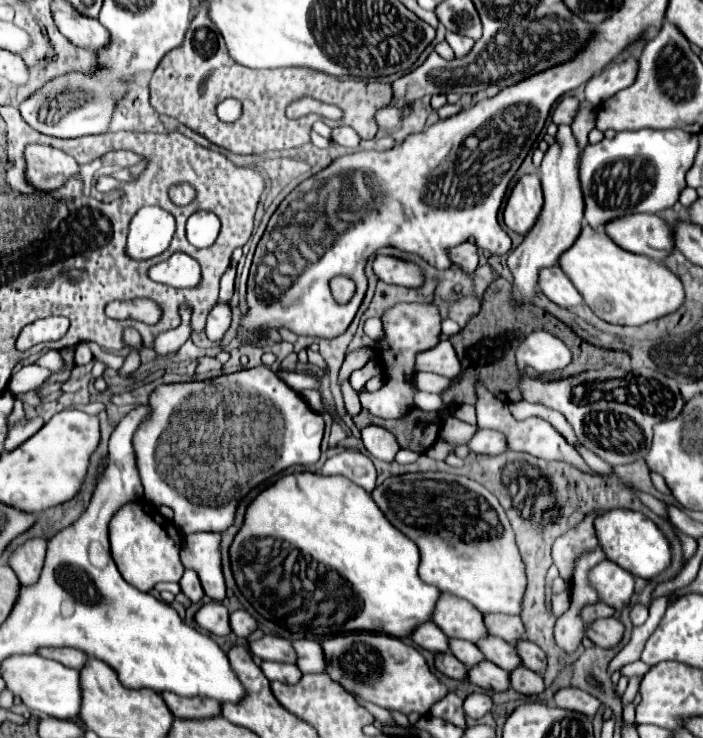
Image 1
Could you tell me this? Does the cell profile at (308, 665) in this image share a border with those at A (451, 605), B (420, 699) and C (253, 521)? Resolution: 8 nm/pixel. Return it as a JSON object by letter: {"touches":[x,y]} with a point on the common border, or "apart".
{"A":"apart","B":{"touches":[324,656]},"C":{"touches":[311,638]}}

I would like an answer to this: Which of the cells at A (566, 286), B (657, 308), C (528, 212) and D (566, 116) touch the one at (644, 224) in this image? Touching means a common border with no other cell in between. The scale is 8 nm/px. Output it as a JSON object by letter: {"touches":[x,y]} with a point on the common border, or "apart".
{"A":"apart","B":{"touches":[629,251]},"C":"apart","D":"apart"}

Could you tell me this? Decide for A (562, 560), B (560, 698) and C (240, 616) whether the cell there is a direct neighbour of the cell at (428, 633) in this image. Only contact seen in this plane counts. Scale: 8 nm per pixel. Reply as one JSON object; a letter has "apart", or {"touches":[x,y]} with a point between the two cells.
{"A":"apart","B":"apart","C":"apart"}

